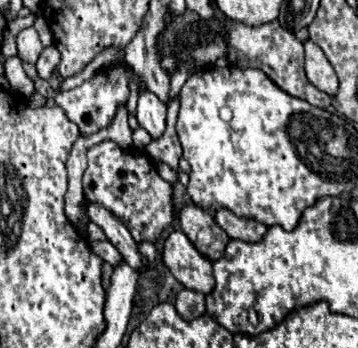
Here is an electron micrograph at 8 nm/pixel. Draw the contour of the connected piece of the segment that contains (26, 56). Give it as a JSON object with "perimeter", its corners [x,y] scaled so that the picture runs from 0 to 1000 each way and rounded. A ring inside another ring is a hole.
{"perimeter":[[[87,75],[87,80],[70,80],[47,98],[47,144],[53,144],[53,167],[59,172],[75,172],[87,184],[103,178],[103,161],[120,149],[120,132],[115,132],[115,115],[109,115],[109,98],[103,86]]]}

